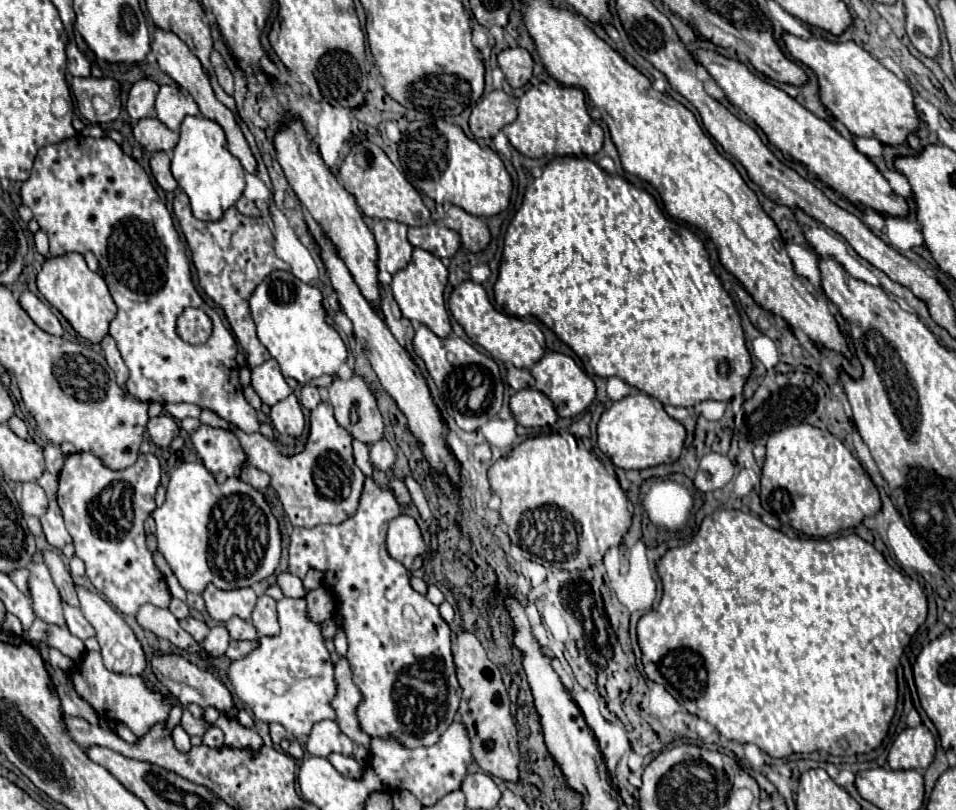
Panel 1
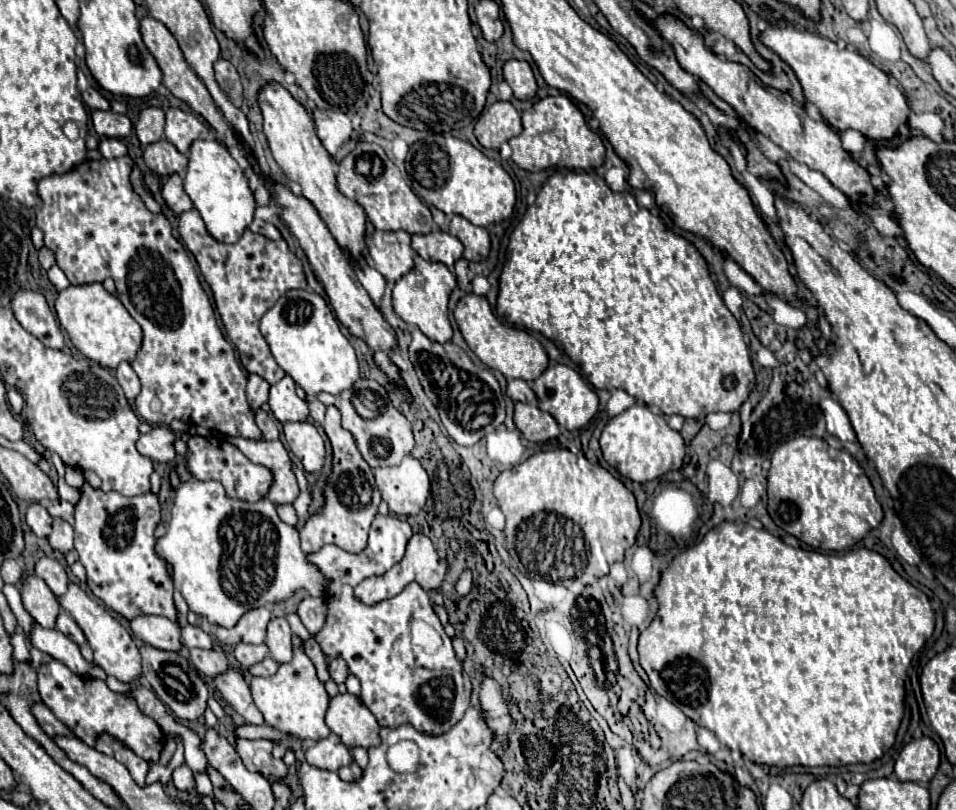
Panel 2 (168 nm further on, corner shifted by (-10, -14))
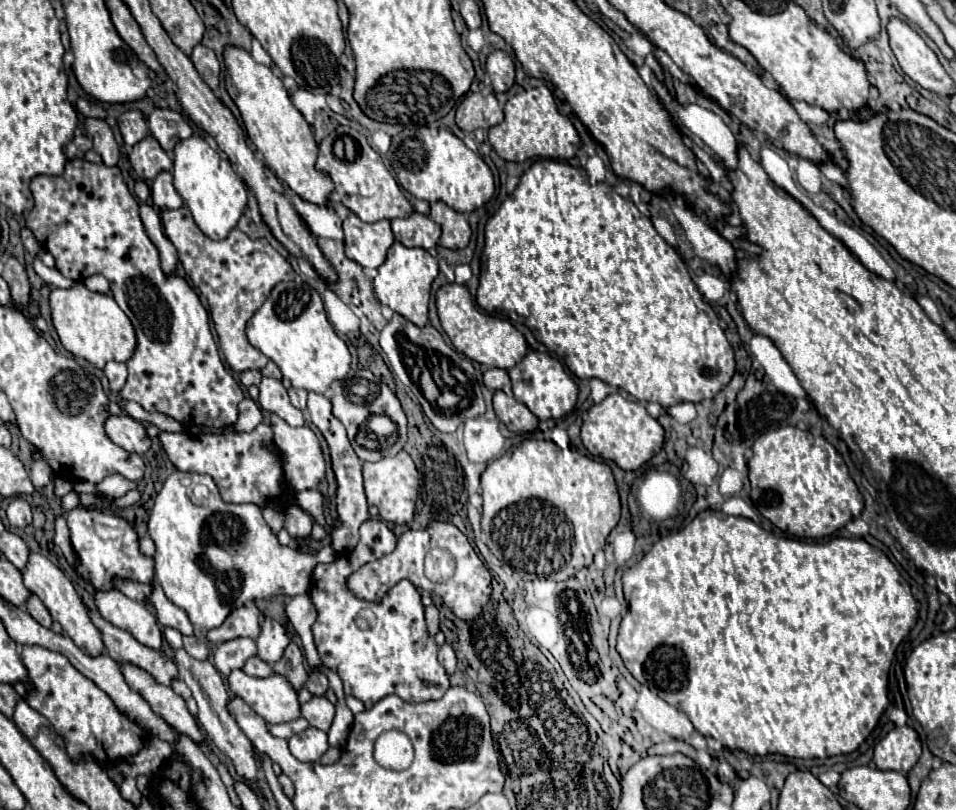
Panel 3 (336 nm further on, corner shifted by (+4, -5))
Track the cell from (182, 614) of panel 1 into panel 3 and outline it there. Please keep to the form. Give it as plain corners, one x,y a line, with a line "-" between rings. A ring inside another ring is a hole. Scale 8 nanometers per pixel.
191,635
191,637
183,637
183,649
185,649
193,659
197,659
197,661
205,661
205,659
209,657
209,649
207,649
201,641
197,641
193,635

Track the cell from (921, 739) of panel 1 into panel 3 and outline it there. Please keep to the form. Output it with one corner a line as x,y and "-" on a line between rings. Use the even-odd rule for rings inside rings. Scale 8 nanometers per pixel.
895,727
877,745
873,761
877,769
891,769
897,773
907,773
921,755
921,741
915,729

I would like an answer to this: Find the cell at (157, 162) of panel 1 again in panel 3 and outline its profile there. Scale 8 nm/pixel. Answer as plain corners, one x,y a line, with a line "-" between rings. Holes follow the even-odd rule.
163,171
155,177
155,181
151,183
151,197
153,197
153,205
159,207
161,211
183,207
183,199
175,191
173,175
169,171

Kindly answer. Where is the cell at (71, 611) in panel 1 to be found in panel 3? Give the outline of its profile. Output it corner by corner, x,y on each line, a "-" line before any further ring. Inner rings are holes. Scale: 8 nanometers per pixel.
29,595
27,603
25,603
25,611
27,611
37,623
41,623
43,627
51,627
51,621
53,621
53,619
51,619
47,607
41,603
41,599
39,599
37,595

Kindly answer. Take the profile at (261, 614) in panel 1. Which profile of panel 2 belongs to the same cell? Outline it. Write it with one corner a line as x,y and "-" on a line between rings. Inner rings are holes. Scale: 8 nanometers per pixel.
275,616
269,622
265,644
269,646
269,656
279,664
291,660
291,628
283,616

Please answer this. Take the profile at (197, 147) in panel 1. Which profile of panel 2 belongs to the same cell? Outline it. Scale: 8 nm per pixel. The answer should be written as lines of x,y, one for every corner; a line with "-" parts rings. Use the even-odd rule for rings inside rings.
195,140
191,144
189,168
185,176
185,192
199,210
209,234
225,244
235,244
243,230
251,224
255,212
255,196
241,166
231,158
229,150
217,140

